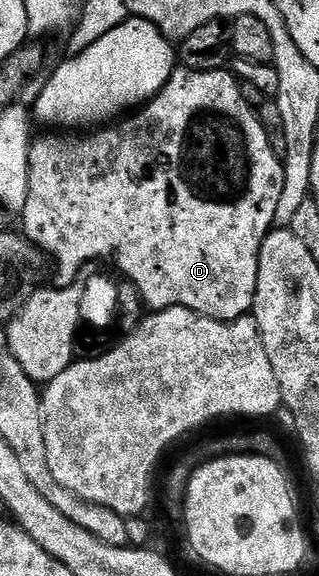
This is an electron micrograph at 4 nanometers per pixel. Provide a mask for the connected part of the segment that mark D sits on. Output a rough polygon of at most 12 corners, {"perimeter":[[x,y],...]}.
{"perimeter":[[229,70],[30,145],[29,242],[253,312],[283,162]]}

